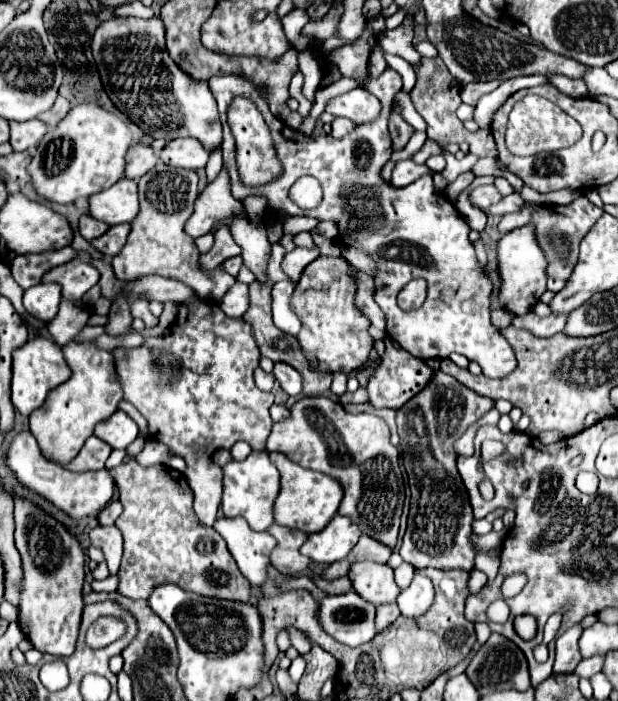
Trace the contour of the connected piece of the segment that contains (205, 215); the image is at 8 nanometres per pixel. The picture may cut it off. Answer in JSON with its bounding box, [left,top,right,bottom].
[185,171,249,237]

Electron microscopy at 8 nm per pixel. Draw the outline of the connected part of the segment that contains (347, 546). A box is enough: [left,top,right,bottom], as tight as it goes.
[301,515,361,563]

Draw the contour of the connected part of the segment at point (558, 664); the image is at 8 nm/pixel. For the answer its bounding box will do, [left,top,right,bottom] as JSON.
[553,625,583,674]

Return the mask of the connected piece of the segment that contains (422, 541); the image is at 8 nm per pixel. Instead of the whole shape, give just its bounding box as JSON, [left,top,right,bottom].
[397,371,495,571]

